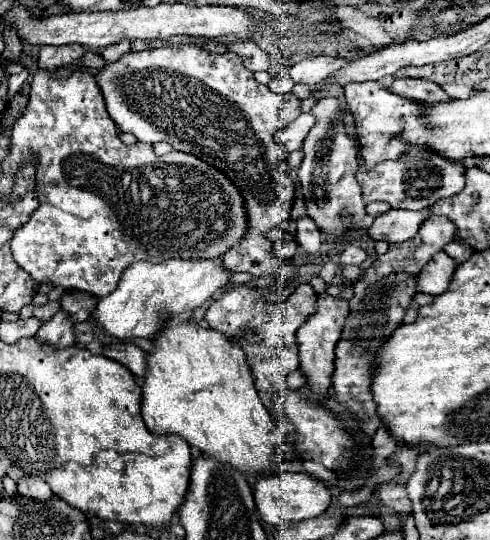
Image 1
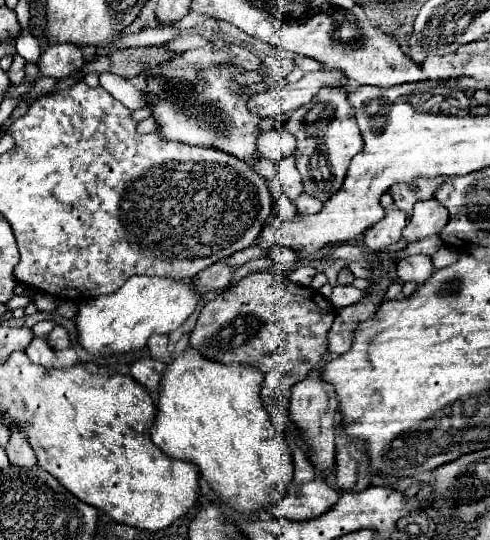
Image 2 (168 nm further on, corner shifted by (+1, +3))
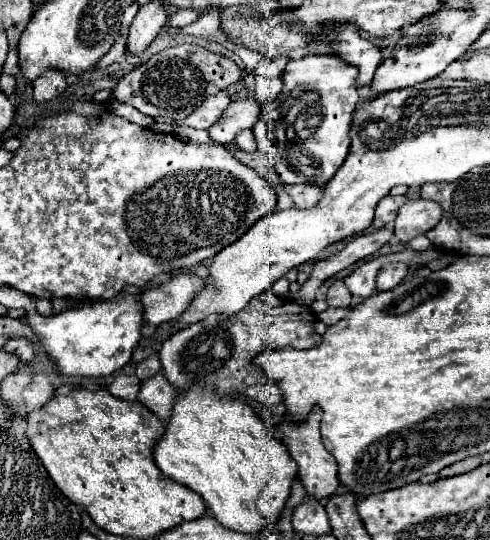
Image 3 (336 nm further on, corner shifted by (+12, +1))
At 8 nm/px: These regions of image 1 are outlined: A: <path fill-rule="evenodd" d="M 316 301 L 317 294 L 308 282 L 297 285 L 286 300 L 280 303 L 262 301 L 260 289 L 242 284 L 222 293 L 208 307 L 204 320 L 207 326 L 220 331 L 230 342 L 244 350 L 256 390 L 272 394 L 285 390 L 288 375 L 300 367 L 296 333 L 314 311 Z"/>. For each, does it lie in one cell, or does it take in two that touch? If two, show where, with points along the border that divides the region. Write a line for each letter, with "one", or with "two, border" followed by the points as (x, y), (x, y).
A: one

